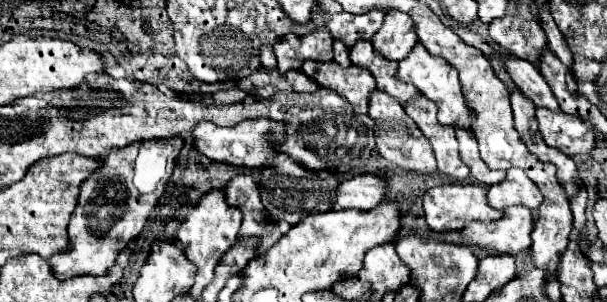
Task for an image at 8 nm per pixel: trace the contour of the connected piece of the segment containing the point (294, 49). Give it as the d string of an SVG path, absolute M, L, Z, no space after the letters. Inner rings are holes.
M321 27L313 35L305 37L287 35L273 47L273 51L277 57L277 71L281 75L287 75L287 71L291 69L301 69L305 61L331 61L333 41L327 27Z

